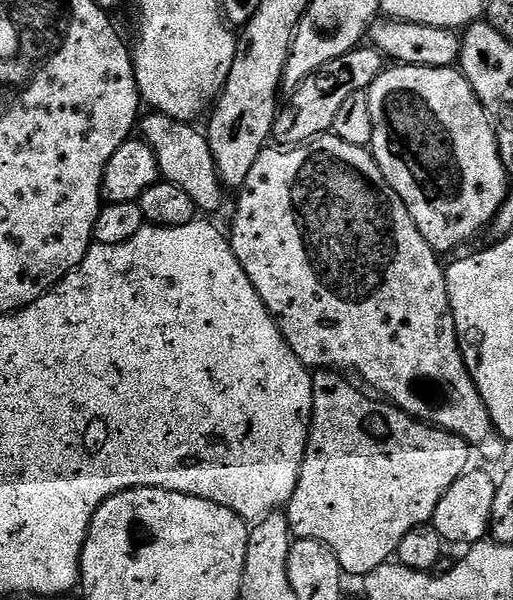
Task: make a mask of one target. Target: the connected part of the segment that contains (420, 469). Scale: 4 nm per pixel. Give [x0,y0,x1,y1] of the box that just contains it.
[287,369,471,577]

